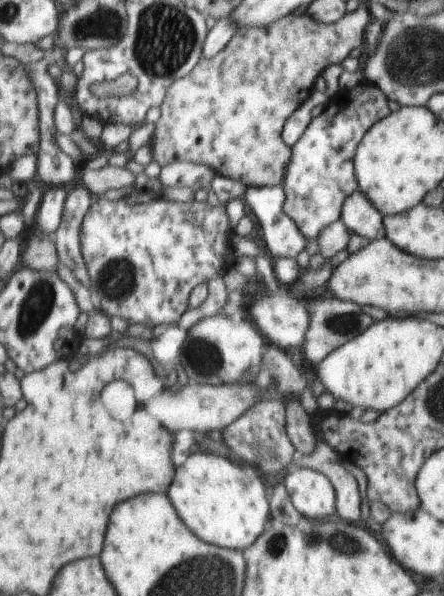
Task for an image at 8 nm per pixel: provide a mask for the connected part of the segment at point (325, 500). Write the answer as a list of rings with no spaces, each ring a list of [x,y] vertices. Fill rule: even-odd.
[[[309,468],[287,472],[282,484],[293,507],[306,518],[327,519],[333,513],[333,489],[325,475]]]

